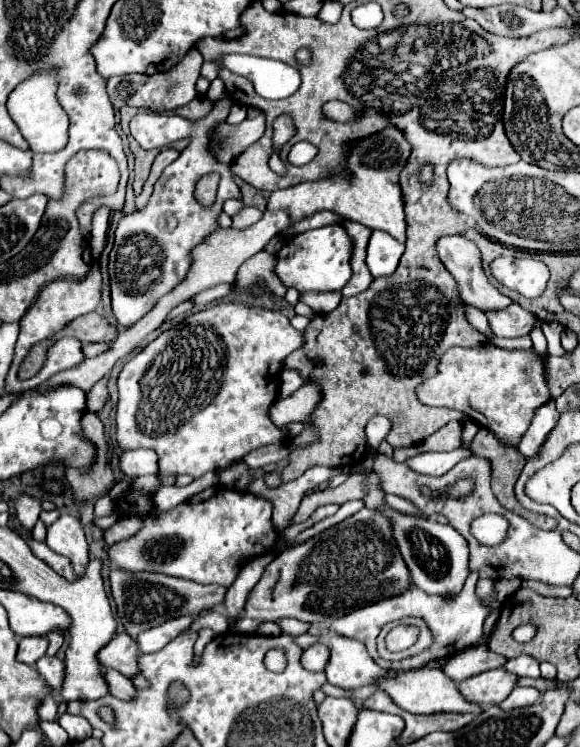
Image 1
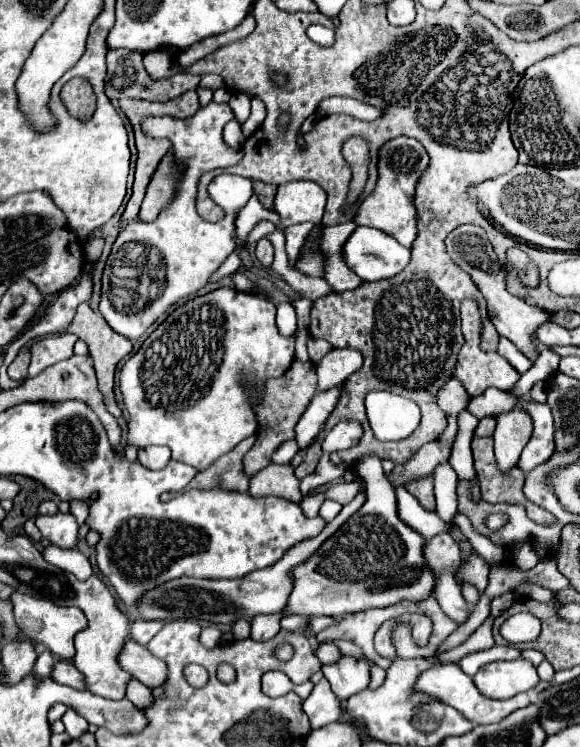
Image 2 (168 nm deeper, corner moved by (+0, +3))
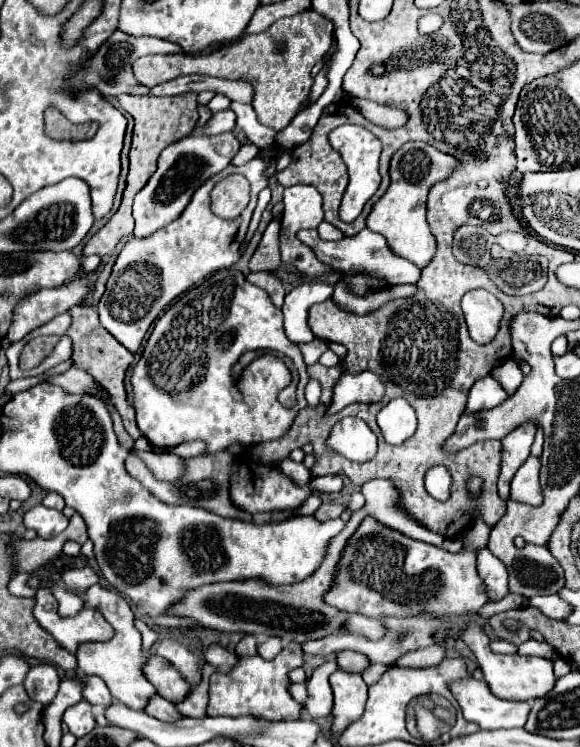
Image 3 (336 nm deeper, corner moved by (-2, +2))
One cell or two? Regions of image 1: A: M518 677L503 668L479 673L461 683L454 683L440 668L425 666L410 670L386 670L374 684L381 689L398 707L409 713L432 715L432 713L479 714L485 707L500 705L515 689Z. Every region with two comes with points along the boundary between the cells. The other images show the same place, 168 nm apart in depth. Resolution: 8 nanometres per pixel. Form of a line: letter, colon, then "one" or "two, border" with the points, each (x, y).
A: two, border (457, 684), (458, 692), (466, 700), (484, 707)

